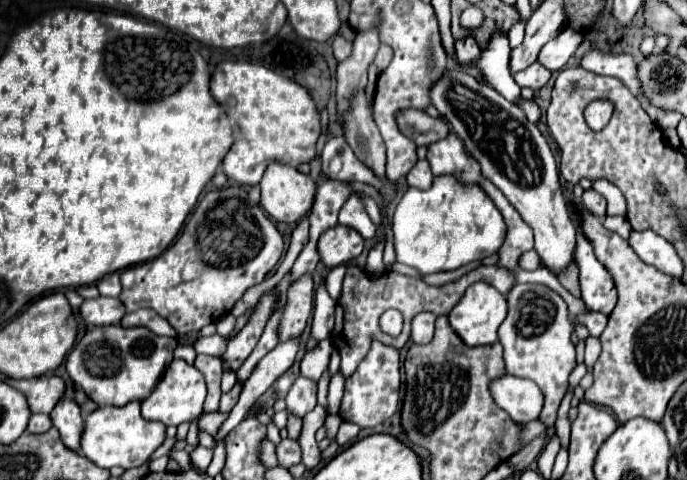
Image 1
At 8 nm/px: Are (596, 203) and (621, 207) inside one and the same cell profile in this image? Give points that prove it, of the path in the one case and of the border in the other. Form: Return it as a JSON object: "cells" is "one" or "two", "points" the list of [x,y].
{"cells":"two","points":[[592,188],[595,191],[597,191],[597,193],[603,195],[603,197],[605,197],[605,199],[607,200],[606,215]]}

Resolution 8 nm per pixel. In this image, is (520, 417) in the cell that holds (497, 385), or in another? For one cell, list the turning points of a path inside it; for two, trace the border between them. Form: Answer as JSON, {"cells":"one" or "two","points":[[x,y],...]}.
{"cells":"one","points":[[506,402]]}

